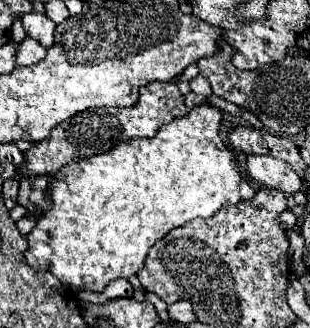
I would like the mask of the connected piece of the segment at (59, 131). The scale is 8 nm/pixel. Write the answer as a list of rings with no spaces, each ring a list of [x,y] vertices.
[[[150,82],[140,90],[140,100],[132,108],[90,108],[56,126],[48,138],[36,142],[30,150],[24,152],[24,164],[18,172],[26,176],[40,176],[44,172],[56,174],[62,166],[68,166],[70,162],[108,152],[122,142],[134,138],[152,138],[160,126],[184,114],[188,114],[188,108],[184,104],[184,96],[174,82]]]

